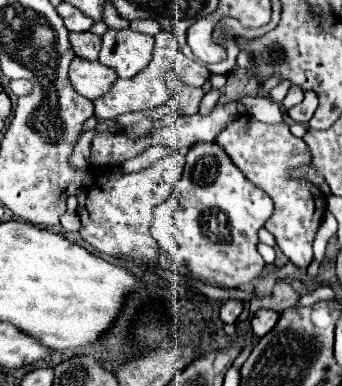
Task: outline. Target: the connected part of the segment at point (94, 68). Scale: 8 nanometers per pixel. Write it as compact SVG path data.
M74 57L70 63L70 81L82 97L94 101L112 87L116 73L98 61L84 61L82 57Z

